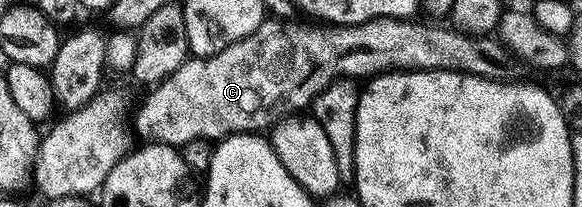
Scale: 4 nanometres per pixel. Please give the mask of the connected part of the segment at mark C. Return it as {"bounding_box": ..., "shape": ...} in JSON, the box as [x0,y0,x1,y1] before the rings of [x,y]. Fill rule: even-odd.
{"bounding_box":[138,17,510,147],"shape":[[[383,17],[382,19],[374,19],[366,23],[358,23],[357,25],[330,25],[327,23],[313,23],[308,19],[300,19],[304,21],[272,21],[266,19],[257,27],[250,35],[246,35],[246,39],[242,39],[238,43],[234,43],[230,47],[226,47],[222,51],[218,51],[213,57],[194,57],[189,56],[187,61],[182,63],[182,67],[178,67],[178,71],[174,71],[171,77],[165,77],[151,90],[152,93],[143,103],[138,113],[138,127],[144,135],[143,140],[148,143],[158,145],[174,145],[183,147],[191,141],[201,141],[203,139],[223,139],[232,136],[233,133],[260,133],[261,131],[271,130],[277,121],[281,121],[283,117],[299,114],[301,111],[307,110],[312,104],[312,100],[322,91],[326,91],[326,87],[330,87],[334,82],[341,79],[371,79],[380,76],[381,73],[391,73],[393,71],[411,71],[413,69],[437,69],[438,71],[454,71],[455,73],[475,73],[478,77],[490,77],[500,79],[505,76],[504,73],[508,69],[508,61],[510,62],[510,54],[495,36],[486,37],[470,37],[464,33],[457,32],[456,29],[445,27],[440,23],[428,23],[432,25],[423,25],[420,19],[405,19],[402,17]]]}

